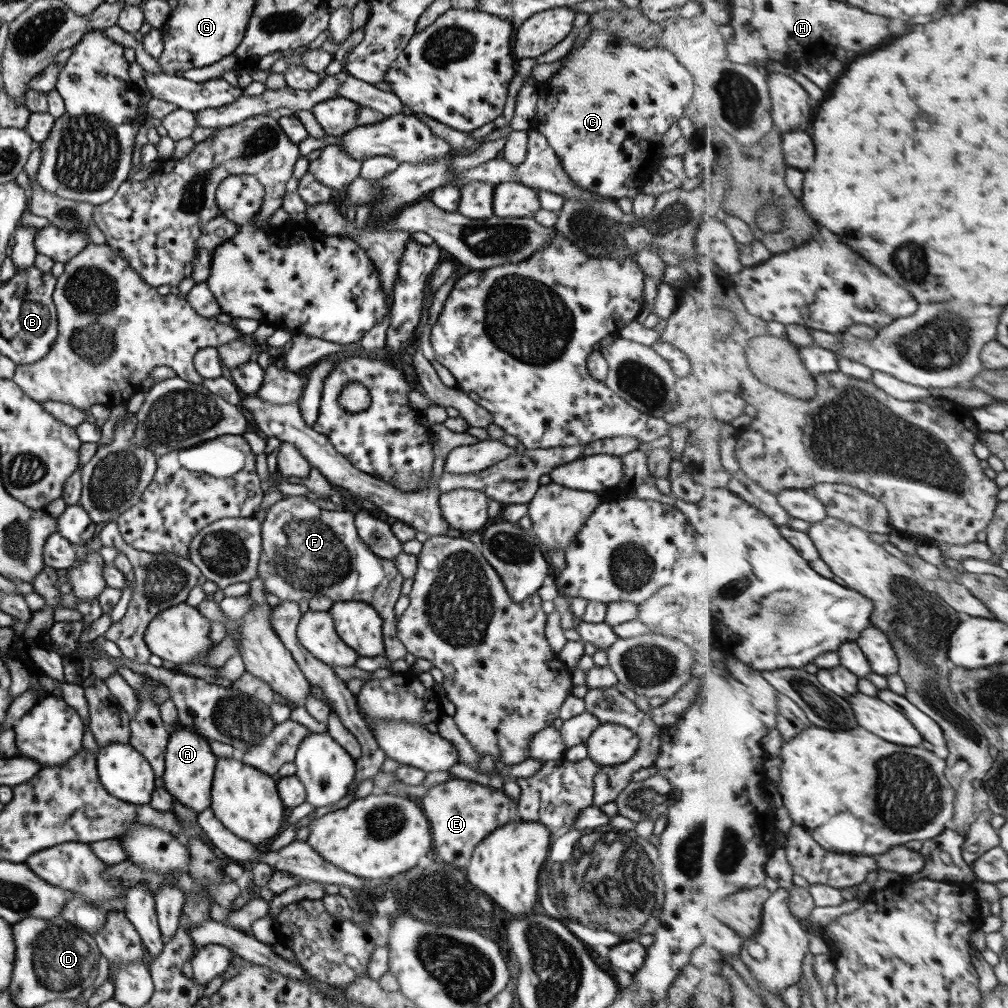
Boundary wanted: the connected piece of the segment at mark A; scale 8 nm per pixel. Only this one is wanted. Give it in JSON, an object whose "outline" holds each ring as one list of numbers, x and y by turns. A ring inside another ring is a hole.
{"outline":[[183,726,180,729,175,729,168,735,164,751,163,788,173,800,177,799,182,806,189,808,196,814,205,812,210,806,210,785,212,784,216,760,205,737]]}

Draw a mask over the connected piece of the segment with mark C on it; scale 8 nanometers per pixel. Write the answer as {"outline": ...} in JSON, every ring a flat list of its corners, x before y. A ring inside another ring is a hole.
{"outline":[[591,29,585,41,573,47,562,60,559,69,553,73,546,81,547,92,544,96,539,96,536,100,535,116,533,117,532,126,535,130,539,131,543,138,547,139,547,145,551,147,553,153,557,157,563,171,567,173,567,177,587,191,597,193,601,197,618,199,618,198,633,198,637,194,641,193,641,188,651,178,651,174,656,172,657,162,661,160,662,156,662,146,661,138,667,130,670,124,676,122,686,110,690,109,690,98,692,97,692,76,684,68,679,61,675,60,675,57,664,49,663,47,654,46,649,49,644,49,639,47,639,45,633,45,627,41,615,37,611,31,605,31,603,29]]}

